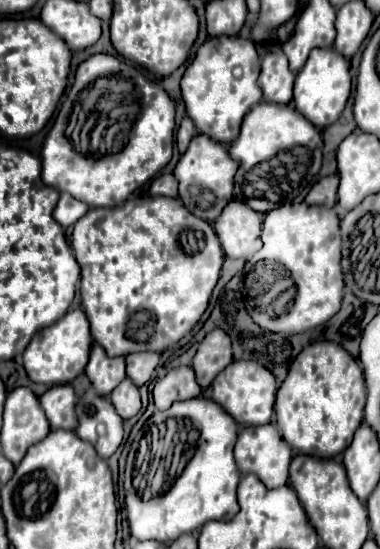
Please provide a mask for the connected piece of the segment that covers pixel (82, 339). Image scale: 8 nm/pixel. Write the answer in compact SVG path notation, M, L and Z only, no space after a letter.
M76 308L76 310L66 312L56 324L44 328L32 338L32 342L28 344L24 352L24 368L32 382L40 382L48 386L68 384L78 374L84 372L90 346L92 346L92 336L90 336L88 318L82 308Z

